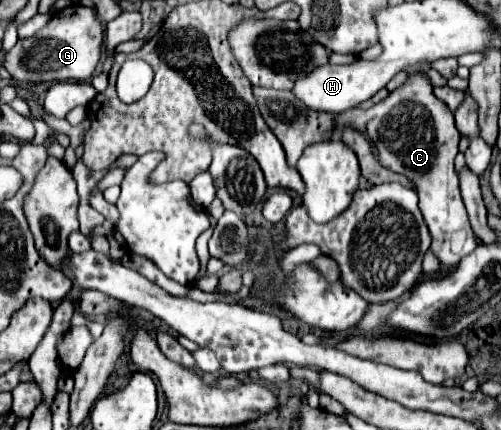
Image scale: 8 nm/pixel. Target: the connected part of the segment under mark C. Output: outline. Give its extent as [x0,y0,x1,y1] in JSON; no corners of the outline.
[337,76,477,266]

